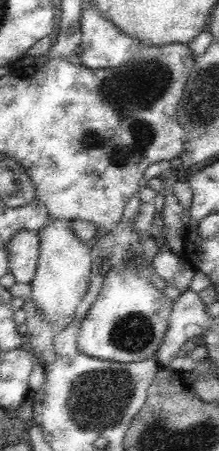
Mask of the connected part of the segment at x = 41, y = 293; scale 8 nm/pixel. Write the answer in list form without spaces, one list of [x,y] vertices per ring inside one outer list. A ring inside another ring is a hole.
[[[51,219],[38,231],[40,251],[37,270],[31,281],[31,300],[44,314],[44,317],[57,329],[67,320],[74,317],[77,305],[84,299],[92,275],[90,266],[93,256],[91,245],[82,241],[73,230],[71,221]]]

